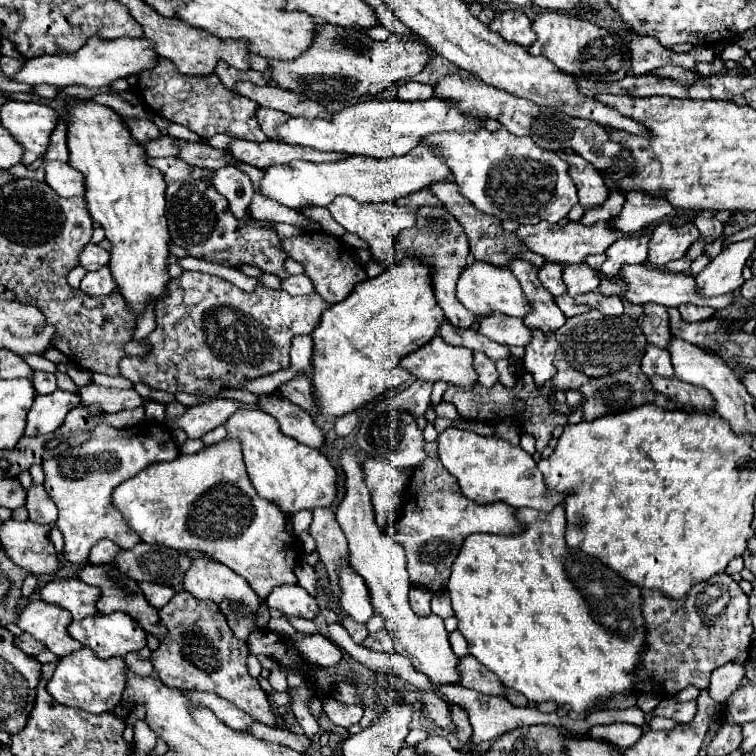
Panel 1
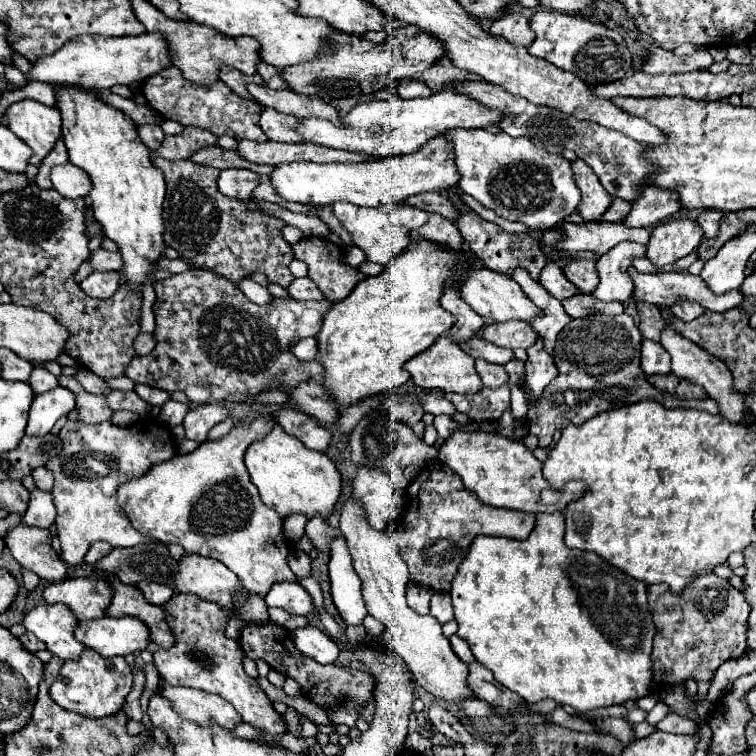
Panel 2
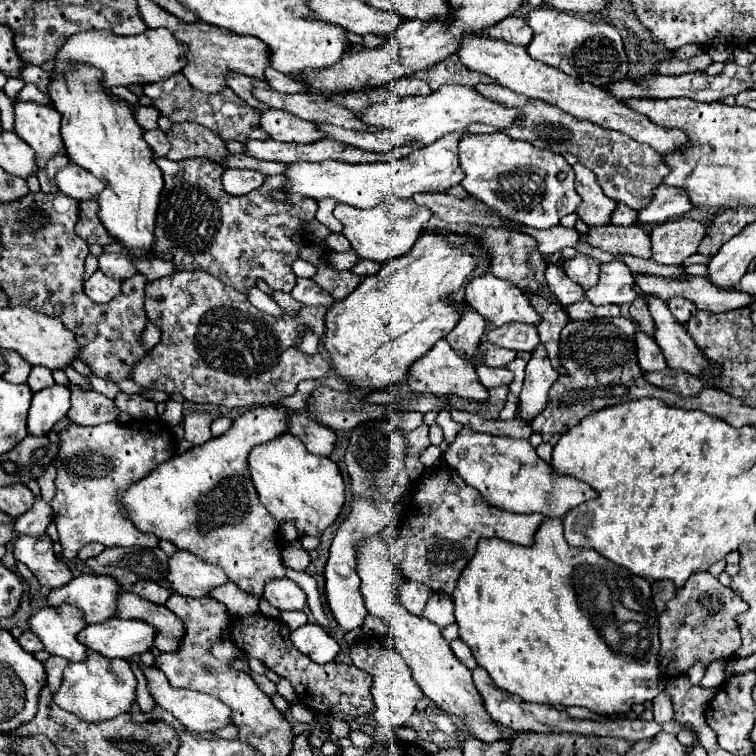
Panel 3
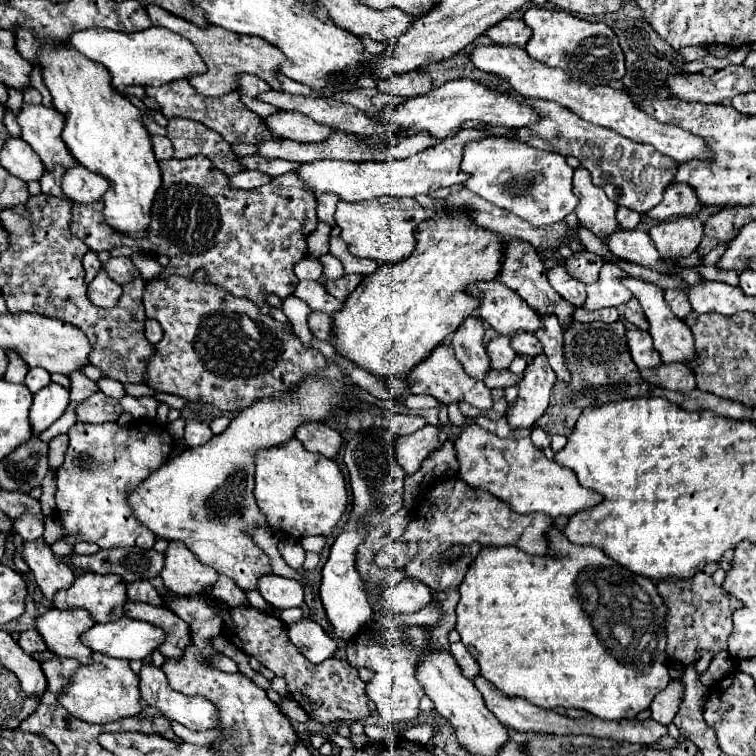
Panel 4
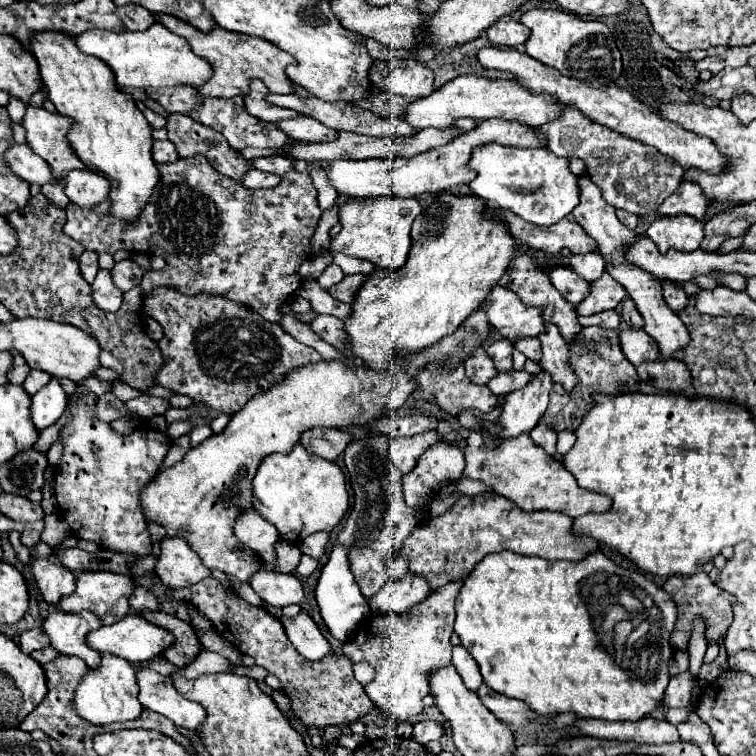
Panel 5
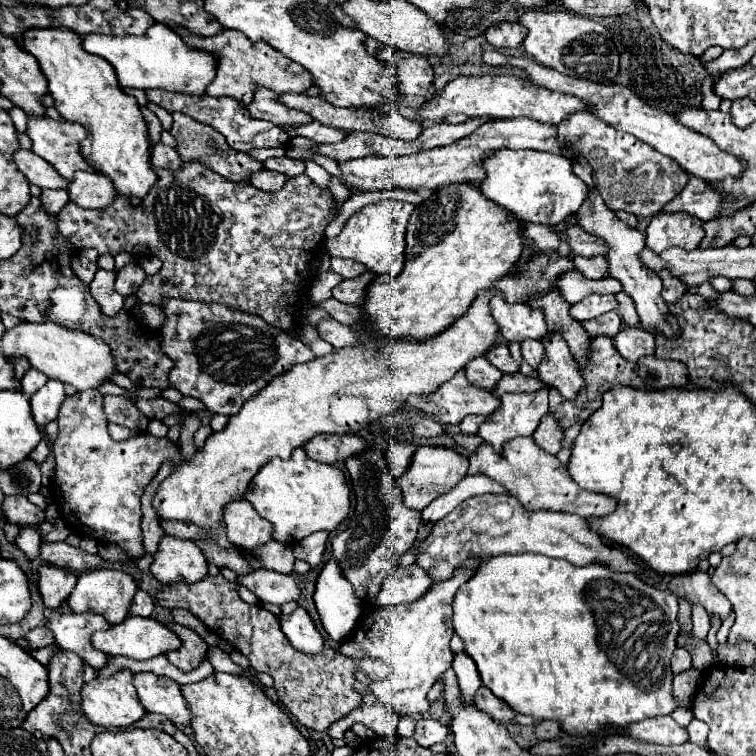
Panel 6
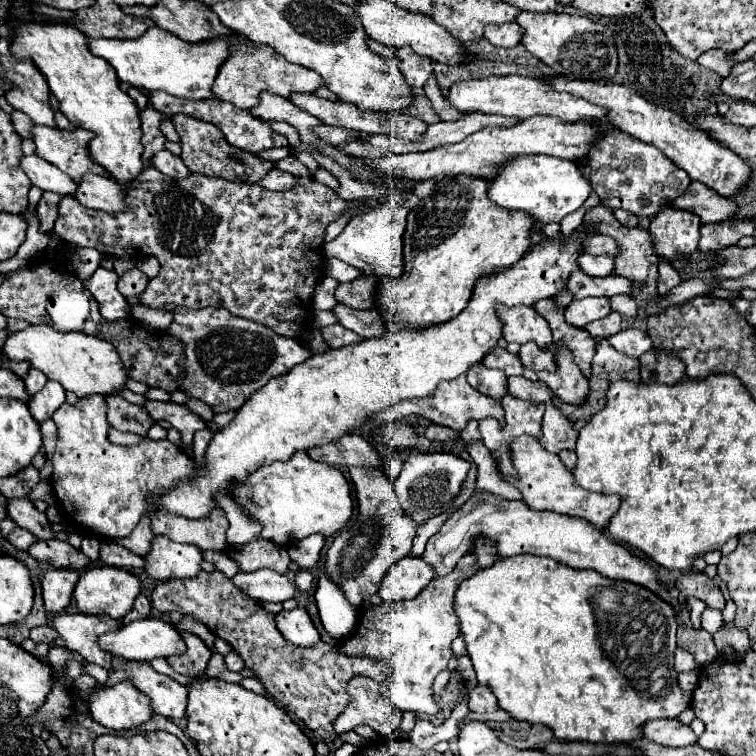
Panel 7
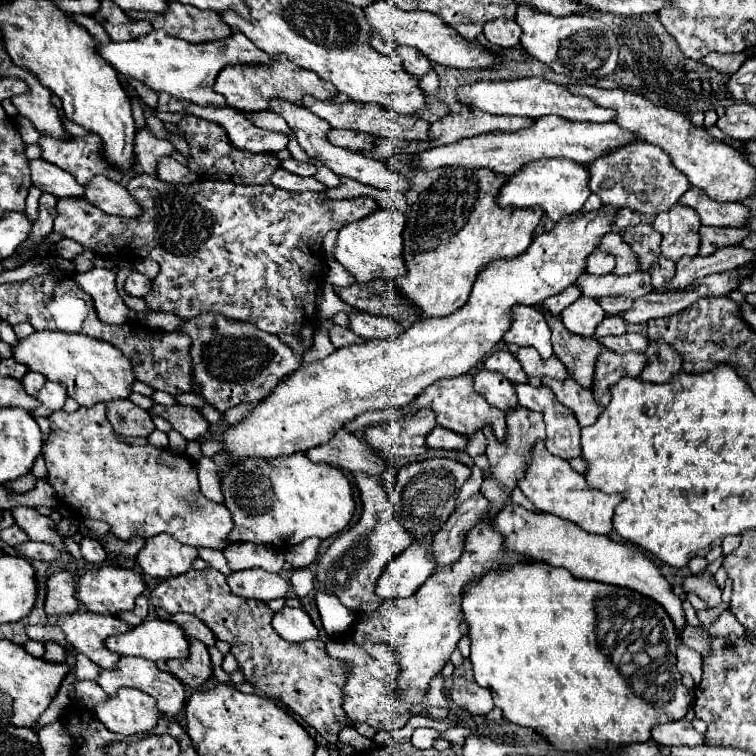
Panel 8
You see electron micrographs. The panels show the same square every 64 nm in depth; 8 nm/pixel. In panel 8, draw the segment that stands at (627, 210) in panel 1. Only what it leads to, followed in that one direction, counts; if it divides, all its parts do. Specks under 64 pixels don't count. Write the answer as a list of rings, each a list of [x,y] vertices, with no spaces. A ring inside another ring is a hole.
[[[690,186],[688,192],[678,200],[684,206],[694,208],[706,226],[746,226],[748,208],[740,202],[716,202],[700,188]]]

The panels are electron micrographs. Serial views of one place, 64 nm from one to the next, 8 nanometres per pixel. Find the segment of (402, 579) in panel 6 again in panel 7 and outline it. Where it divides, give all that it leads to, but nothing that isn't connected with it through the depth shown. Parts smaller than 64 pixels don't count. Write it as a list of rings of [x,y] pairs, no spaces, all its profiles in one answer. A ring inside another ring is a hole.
[[[404,558],[398,560],[384,576],[378,594],[384,602],[398,602],[398,600],[412,600],[416,598],[428,582],[434,578],[432,568],[422,560]]]

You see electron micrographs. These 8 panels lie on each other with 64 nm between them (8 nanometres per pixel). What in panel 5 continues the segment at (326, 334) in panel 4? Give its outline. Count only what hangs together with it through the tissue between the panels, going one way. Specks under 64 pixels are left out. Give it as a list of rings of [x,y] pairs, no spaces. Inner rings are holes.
[[[316,316],[310,322],[312,332],[316,332],[324,342],[332,344],[336,350],[346,350],[346,332],[344,332],[344,322],[336,320],[336,316]]]

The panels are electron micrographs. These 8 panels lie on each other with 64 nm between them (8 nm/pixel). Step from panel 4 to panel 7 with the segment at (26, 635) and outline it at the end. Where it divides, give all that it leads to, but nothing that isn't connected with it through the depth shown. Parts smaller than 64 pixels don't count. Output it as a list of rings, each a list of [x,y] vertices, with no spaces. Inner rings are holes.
[[[40,626],[40,628],[30,630],[30,638],[34,642],[54,642],[58,636],[56,636],[56,630],[52,626]]]

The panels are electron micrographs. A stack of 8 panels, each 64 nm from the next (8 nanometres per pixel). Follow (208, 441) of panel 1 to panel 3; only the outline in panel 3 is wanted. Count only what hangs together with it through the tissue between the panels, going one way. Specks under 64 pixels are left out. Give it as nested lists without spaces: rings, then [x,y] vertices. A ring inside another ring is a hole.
[[[220,416],[220,418],[212,424],[212,436],[214,436],[214,438],[222,436],[230,426],[232,426],[232,418],[230,418],[230,416]]]

